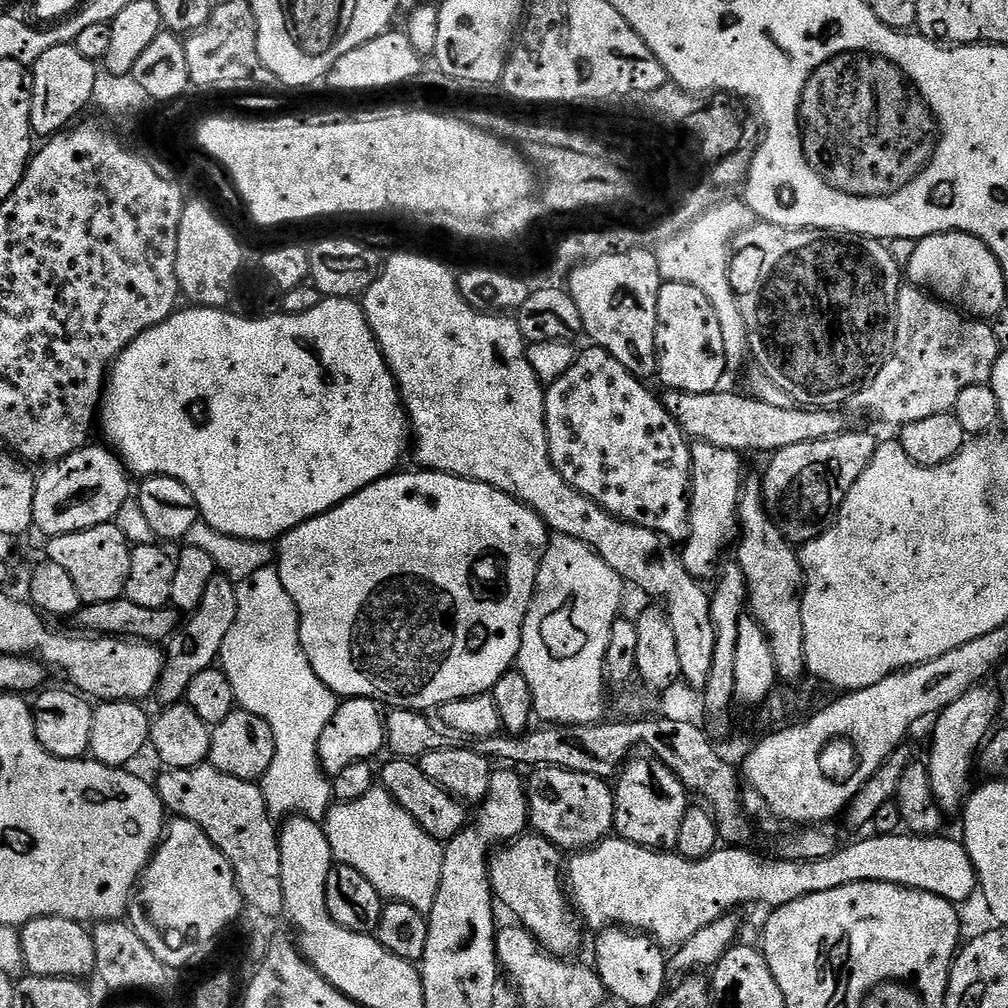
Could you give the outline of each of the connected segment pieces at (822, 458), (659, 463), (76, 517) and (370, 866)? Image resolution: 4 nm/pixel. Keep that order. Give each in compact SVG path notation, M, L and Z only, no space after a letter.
M851 430L845 431L838 436L831 436L825 440L819 440L818 442L802 442L798 446L786 446L786 450L778 450L771 457L772 460L768 464L768 470L762 475L762 491L764 493L764 509L768 512L768 516L774 523L776 528L781 534L784 535L785 540L793 546L803 546L809 544L811 540L817 540L819 536L823 534L826 529L832 525L833 520L836 518L837 512L839 512L842 502L846 498L846 494L850 494L850 490L854 486L854 482L858 482L858 478L862 474L862 470L866 470L866 466L870 462L870 458L874 458L876 453L876 446L878 440L874 438L868 432L851 432Z
M588 346L584 353L581 351L577 355L576 361L570 366L570 370L566 370L566 374L562 374L562 378L547 385L544 393L544 421L546 422L546 438L550 446L550 458L554 462L554 470L558 470L558 474L562 474L564 481L574 490L578 490L586 498L594 501L602 510L606 510L619 520L625 520L651 532L657 532L661 538L683 542L688 539L690 531L688 498L692 486L692 450L684 431L680 428L680 423L676 421L672 413L665 410L663 399L659 395L655 396L644 384L647 383L641 377L630 374L630 370L626 370L626 366L622 366L622 362L618 362L618 358L614 358L606 350Z
M92 447L79 448L74 454L70 454L61 460L55 460L54 463L47 465L41 471L44 473L39 473L36 476L32 522L35 531L45 532L45 537L74 534L99 524L111 524L115 521L118 510L122 510L122 506L133 495L134 484L132 488L131 482L133 483L133 481L123 463L107 447L104 447L105 449Z
M383 786L372 788L370 794L362 794L362 798L354 802L333 803L322 827L330 842L333 861L358 870L358 874L362 874L362 878L366 878L366 882L370 882L385 901L406 902L406 906L414 906L414 910L425 914L432 909L434 898L438 898L438 882L442 882L444 844L426 834L426 830L422 830L422 826L418 826L418 822L414 822L398 802L394 802Z

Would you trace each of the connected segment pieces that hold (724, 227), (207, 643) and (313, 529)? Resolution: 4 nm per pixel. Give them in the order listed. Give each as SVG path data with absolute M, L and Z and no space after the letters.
M729 198L704 216L688 226L676 237L664 241L656 250L656 261L660 279L663 283L682 282L695 286L706 298L710 298L710 306L714 306L714 314L718 314L718 326L722 326L722 346L726 346L726 358L729 369L735 370L749 359L748 335L746 321L742 319L742 310L738 306L736 292L730 282L730 247L733 238L744 232L757 218L747 203L740 198Z
M223 574L210 578L202 602L195 612L185 619L188 621L185 624L183 621L167 641L164 669L160 675L160 681L156 683L154 693L155 699L161 700L161 705L181 703L187 697L188 687L190 682L194 682L194 677L219 661L222 642L226 634L230 634L230 626L234 626L234 618L237 614L236 584Z
M397 471L358 490L358 494L346 498L346 502L338 507L307 520L281 536L278 541L278 571L282 586L286 586L286 594L290 594L300 615L300 641L304 653L308 656L310 666L314 666L314 674L322 678L330 691L340 698L374 700L389 709L412 708L416 712L427 713L428 708L439 709L441 704L451 700L491 693L498 678L502 678L502 674L506 674L517 663L524 619L532 604L532 595L536 593L540 560L548 549L550 529L544 519L530 510L527 504L510 498L510 494L502 494L502 490L494 486L445 472L404 471Z

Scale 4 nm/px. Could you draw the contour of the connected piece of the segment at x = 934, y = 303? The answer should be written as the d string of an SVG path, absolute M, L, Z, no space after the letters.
M905 283L896 299L896 341L892 355L876 377L852 397L851 407L895 426L951 412L954 402L958 402L958 394L966 386L991 381L1001 351L991 323L969 318L923 288Z

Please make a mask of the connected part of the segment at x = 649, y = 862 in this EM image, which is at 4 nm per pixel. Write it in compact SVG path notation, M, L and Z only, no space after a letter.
M871 834L865 840L856 840L853 844L845 843L836 849L834 854L830 854L826 858L814 858L813 860L782 860L773 858L773 860L763 860L760 856L755 856L749 849L744 846L720 846L715 852L712 852L706 858L701 860L688 860L686 857L677 854L672 850L653 850L643 848L637 844L631 844L619 838L609 838L602 840L592 848L585 848L573 855L572 860L566 864L566 891L572 901L573 909L578 913L581 921L589 929L603 930L611 928L613 925L629 930L635 930L641 934L647 934L661 946L679 946L684 944L690 938L694 938L694 934L698 934L698 930L702 930L706 926L710 926L710 922L714 922L718 918L729 915L739 904L765 904L765 909L771 910L781 908L790 902L798 902L798 898L806 898L810 894L822 894L822 890L838 890L838 886L850 886L854 882L886 882L887 884L900 884L903 888L913 888L914 890L922 890L926 894L938 894L938 898L946 898L954 905L963 905L963 900L968 900L978 892L978 881L976 871L972 865L972 859L968 857L968 851L964 849L963 843L959 839L947 840L944 834L935 836L917 836L915 834L893 834L891 836L881 836L879 834Z

